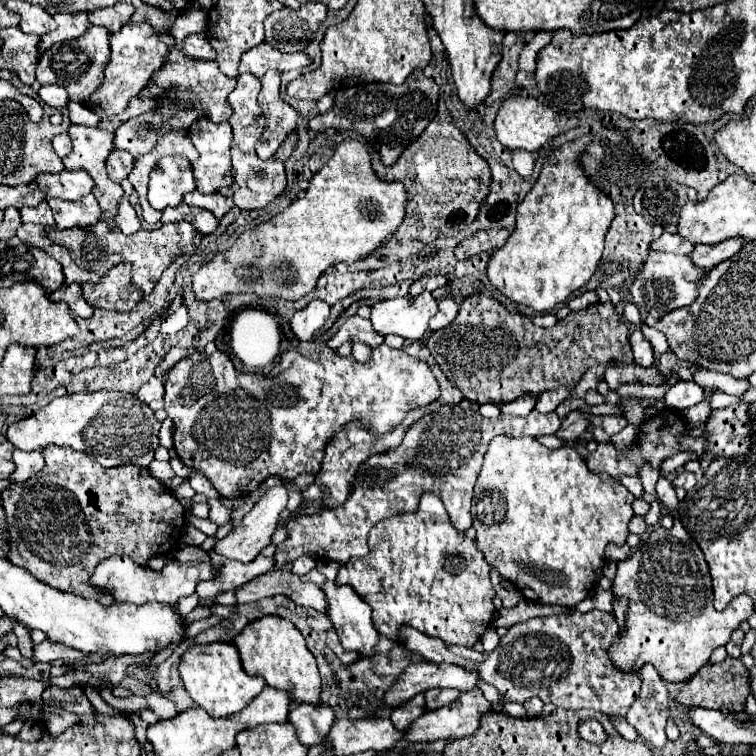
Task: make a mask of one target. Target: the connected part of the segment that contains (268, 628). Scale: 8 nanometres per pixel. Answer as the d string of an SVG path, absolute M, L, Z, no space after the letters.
M266 616L244 628L244 632L234 640L240 652L242 666L248 676L262 676L268 686L284 690L290 694L292 702L306 702L312 706L320 704L320 674L316 668L316 658L306 648L300 630L278 616Z

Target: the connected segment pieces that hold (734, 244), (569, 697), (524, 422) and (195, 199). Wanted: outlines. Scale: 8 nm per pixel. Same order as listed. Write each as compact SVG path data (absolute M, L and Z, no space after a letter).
M742 238L724 240L722 244L712 244L712 246L696 244L694 252L690 254L690 260L694 260L694 264L698 264L698 268L702 268L702 270L710 270L712 266L738 254L744 244L746 244L746 240L742 240Z
M590 610L586 614L554 614L514 624L490 654L464 646L446 646L442 640L422 636L422 632L408 626L400 630L400 644L430 662L458 664L468 672L476 672L482 682L494 686L502 696L502 702L492 704L494 710L502 710L504 704L514 702L514 666L526 666L524 680L518 684L520 694L526 700L538 696L542 702L552 702L558 708L592 708L606 716L626 718L630 704L638 698L640 678L632 672L614 670L608 658L608 648L618 630L612 614Z
M440 406L440 410L436 410L436 412L432 412L432 414L426 414L426 416L422 416L416 424L412 424L410 428L408 428L408 432L406 432L406 436L404 436L404 440L402 440L402 444L398 446L398 448L392 448L392 450L386 450L384 454L378 454L378 456L374 456L374 462L376 464L368 464L368 460L364 462L364 464L360 464L360 468L358 468L358 472L356 472L356 480L354 480L354 492L352 492L352 496L346 500L346 504L344 506L340 506L340 508L334 508L334 510L324 510L324 512L320 512L320 514L314 514L314 516L300 516L300 518L296 518L296 520L288 520L286 522L286 528L288 528L288 532L290 532L290 536L288 536L288 540L286 542L282 542L282 544L278 544L278 550L276 550L276 566L278 568L284 568L284 564L292 564L300 554L312 554L312 556L320 556L320 558L328 558L328 560L334 560L334 562L338 562L338 564L346 564L350 558L364 558L366 556L366 552L368 552L368 544L366 544L366 538L368 538L368 532L370 532L370 528L374 526L374 524L378 524L380 520L386 520L386 518L392 518L392 516L398 516L398 514L408 514L408 512L416 512L418 510L418 500L420 500L420 496L422 494L426 494L426 492L432 492L432 494L436 494L442 502L444 502L444 506L446 506L446 510L448 510L448 514L450 514L450 518L452 518L452 522L454 522L454 526L460 530L460 532L464 532L466 528L470 528L472 526L472 516L470 516L470 500L472 500L472 488L474 488L474 482L476 482L476 478L478 478L478 472L480 472L480 466L482 466L482 458L484 458L484 454L486 454L486 448L488 448L488 444L492 442L492 438L494 436L500 436L500 434L504 434L504 436L514 436L514 438L522 438L522 436L534 436L534 438L538 438L538 436L544 436L544 434L554 434L558 428L560 428L560 424L562 424L562 420L558 418L558 414L556 412L548 412L548 414L540 414L538 410L532 410L528 416L498 416L498 418L484 418L480 412L474 412L474 410L470 410L470 408L460 408L460 406Z
M194 190L194 192L188 192L186 196L184 196L184 202L188 204L188 206L198 206L198 208L204 208L204 210L210 210L216 218L222 218L232 206L234 206L234 202L230 200L230 198L226 198L226 196L222 196L222 194L200 194L198 190Z

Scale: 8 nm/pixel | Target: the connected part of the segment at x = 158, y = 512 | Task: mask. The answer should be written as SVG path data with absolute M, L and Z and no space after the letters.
M48 446L42 450L42 456L46 466L34 480L10 484L2 490L2 506L6 510L12 536L8 552L8 560L12 564L26 568L34 578L56 590L78 592L100 600L100 604L110 604L114 602L110 596L102 596L88 584L88 578L100 560L114 554L124 554L138 564L148 564L154 554L168 554L176 550L184 528L184 510L172 490L156 480L146 466L138 468L128 464L118 468L102 468L98 462L90 460L90 456L62 446Z

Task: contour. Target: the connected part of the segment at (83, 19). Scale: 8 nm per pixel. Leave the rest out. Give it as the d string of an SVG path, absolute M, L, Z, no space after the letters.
M74 12L74 14L56 14L54 16L58 28L48 32L46 36L42 36L42 44L40 44L40 52L44 52L46 48L50 48L54 42L62 42L62 40L72 40L78 38L86 32L86 28L90 26L88 22L88 14L86 12Z

